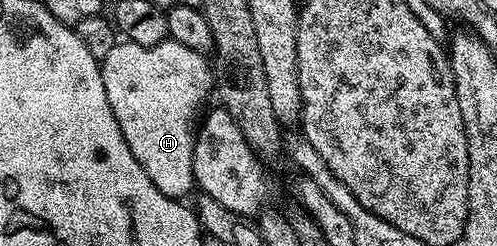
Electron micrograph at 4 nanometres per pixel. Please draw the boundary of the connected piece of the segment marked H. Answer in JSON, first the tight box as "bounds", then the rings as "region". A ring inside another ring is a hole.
{"bounds":[100,41,214,200],"region":[[[120,41],[114,49],[110,49],[110,53],[106,53],[100,64],[100,72],[102,85],[106,85],[110,109],[114,109],[114,117],[118,117],[118,129],[122,129],[126,145],[130,145],[130,153],[134,153],[134,161],[142,165],[146,177],[154,181],[154,185],[163,195],[179,200],[188,197],[184,195],[190,194],[196,187],[192,164],[196,128],[205,110],[204,102],[207,101],[208,94],[211,91],[213,94],[214,91],[214,71],[209,60],[194,49],[186,49],[186,45],[178,45],[171,41],[153,47]]]}

